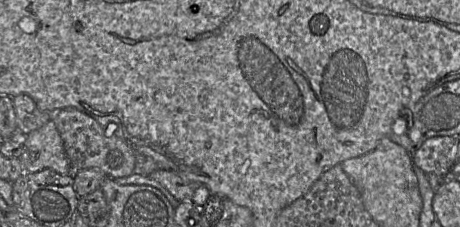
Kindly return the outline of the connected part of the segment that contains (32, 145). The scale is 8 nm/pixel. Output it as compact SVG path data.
M53 119L26 135L20 160L24 172L35 173L49 168L62 175L74 173Z

